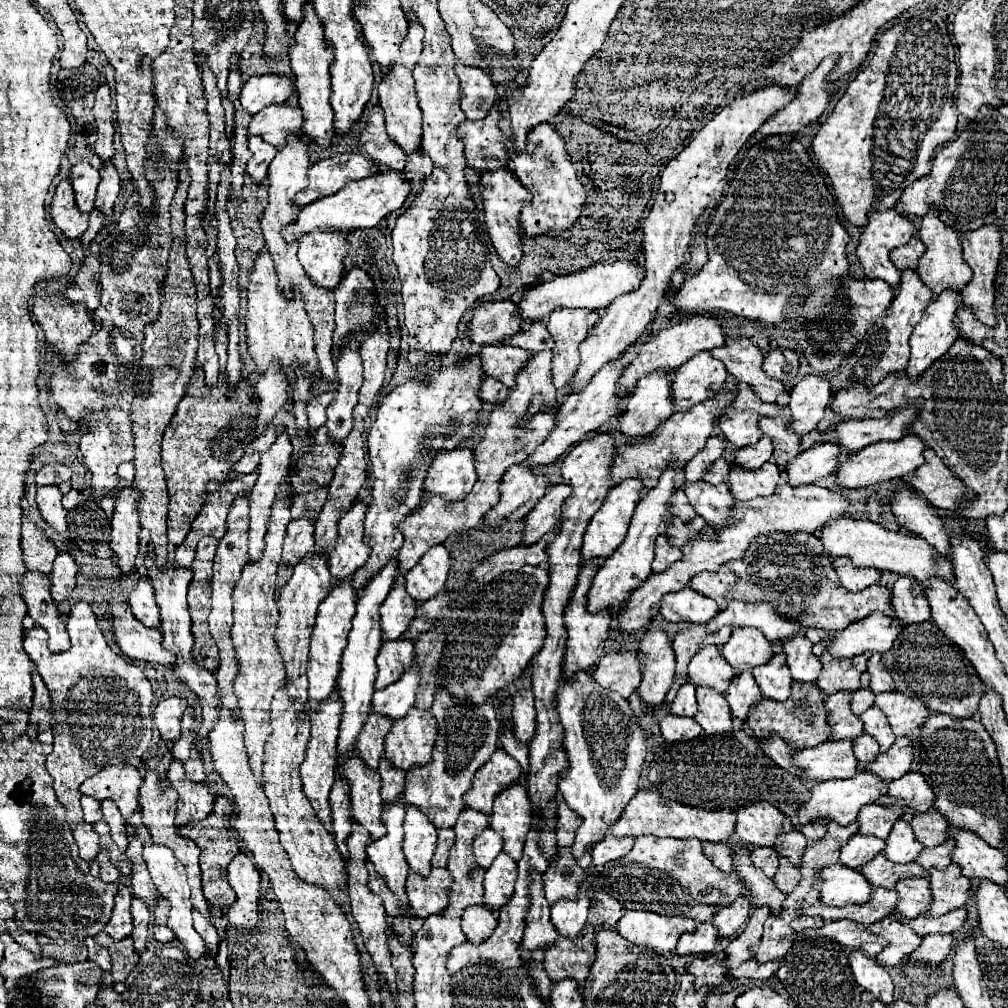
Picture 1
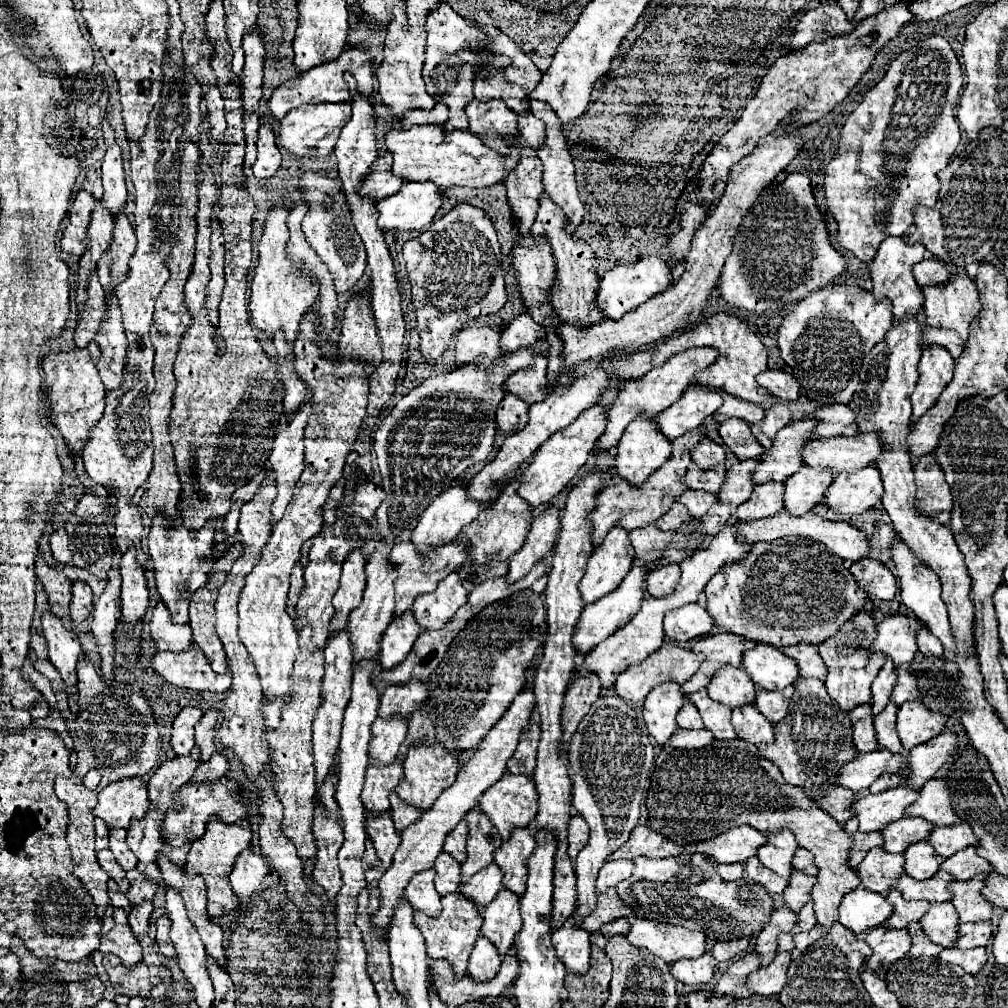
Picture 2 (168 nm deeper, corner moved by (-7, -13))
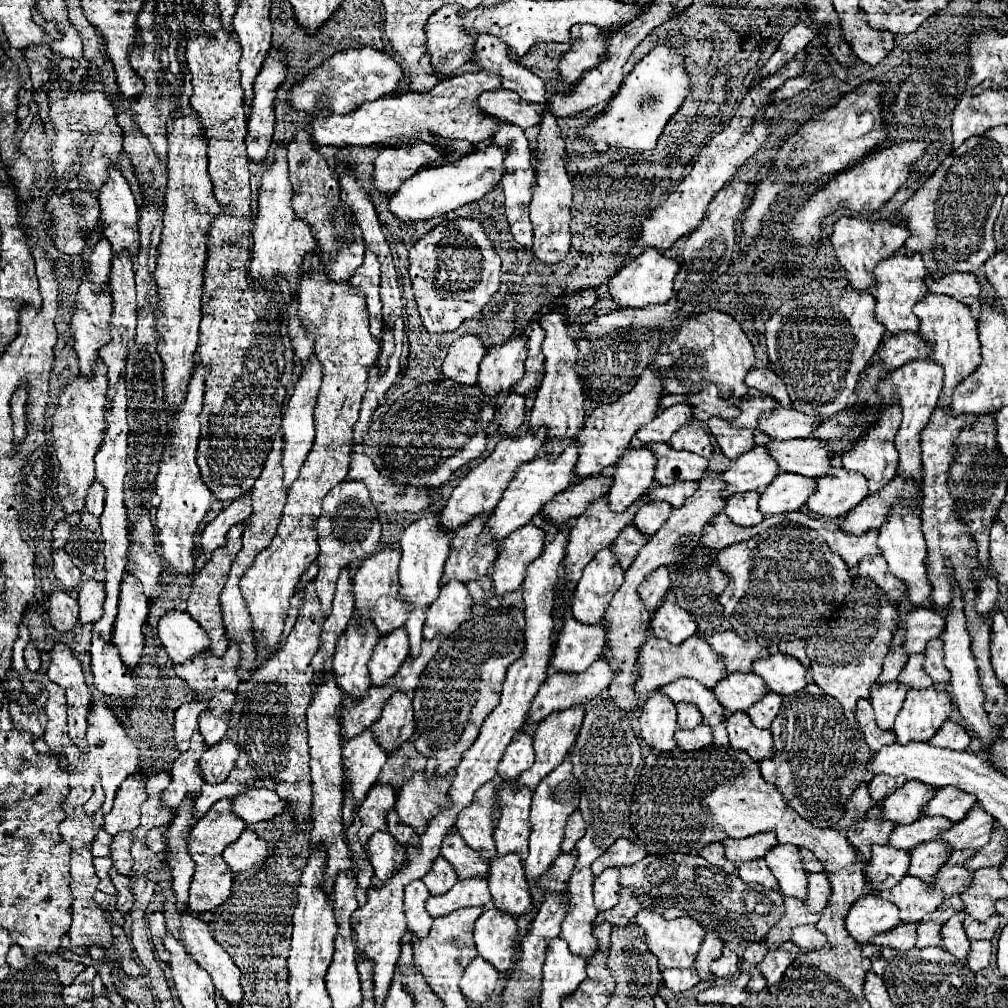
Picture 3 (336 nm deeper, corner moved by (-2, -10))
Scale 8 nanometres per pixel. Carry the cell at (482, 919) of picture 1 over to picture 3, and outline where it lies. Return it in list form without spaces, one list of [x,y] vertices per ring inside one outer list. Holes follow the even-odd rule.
[[[475,957],[469,961],[469,965],[465,967],[465,973],[461,977],[461,991],[463,995],[473,1001],[473,1003],[485,1003],[489,999],[489,995],[493,993],[495,985],[497,985],[499,973],[497,969],[493,969],[493,965],[489,965],[489,961],[485,961],[483,957]]]

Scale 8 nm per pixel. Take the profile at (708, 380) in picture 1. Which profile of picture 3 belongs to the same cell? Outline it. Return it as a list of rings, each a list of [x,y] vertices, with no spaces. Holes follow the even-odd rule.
[[[673,405],[665,411],[661,411],[653,421],[643,425],[637,431],[637,439],[641,443],[657,443],[657,441],[669,441],[671,435],[681,429],[689,419],[693,417],[693,405]]]

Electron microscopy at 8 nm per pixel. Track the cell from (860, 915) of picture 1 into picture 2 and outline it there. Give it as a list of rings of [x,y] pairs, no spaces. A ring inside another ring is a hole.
[[[900,893],[890,895],[894,914],[884,924],[886,928],[908,928],[910,922],[920,920],[926,914],[926,908],[930,908],[930,902],[906,902],[899,897],[902,897]]]

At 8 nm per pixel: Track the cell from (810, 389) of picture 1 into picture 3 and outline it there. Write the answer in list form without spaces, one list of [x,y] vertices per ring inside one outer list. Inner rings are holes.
[[[765,445],[753,447],[749,453],[743,453],[739,459],[731,463],[731,467],[723,473],[727,487],[723,489],[725,497],[745,491],[761,491],[769,487],[769,483],[779,475],[779,465],[769,453]]]

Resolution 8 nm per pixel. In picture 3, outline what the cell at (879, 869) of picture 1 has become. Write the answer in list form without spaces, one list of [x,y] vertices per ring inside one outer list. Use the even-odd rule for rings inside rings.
[[[967,849],[953,851],[949,855],[947,863],[937,871],[937,877],[933,879],[931,887],[941,889],[945,899],[949,899],[955,893],[963,893],[967,889],[967,885],[971,883],[971,877],[973,877],[973,873],[967,871],[963,867],[963,863],[973,855],[975,855],[975,851],[967,851]]]

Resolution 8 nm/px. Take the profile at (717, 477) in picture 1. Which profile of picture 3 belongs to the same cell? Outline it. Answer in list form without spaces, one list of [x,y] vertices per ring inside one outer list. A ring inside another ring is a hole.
[[[649,443],[649,449],[657,455],[655,481],[659,485],[671,485],[675,481],[701,481],[709,461],[689,451],[675,451],[669,443]]]

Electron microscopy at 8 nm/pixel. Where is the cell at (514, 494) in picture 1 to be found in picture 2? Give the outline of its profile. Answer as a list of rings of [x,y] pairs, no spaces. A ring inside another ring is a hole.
[[[504,492],[494,504],[490,504],[478,514],[478,520],[468,524],[460,532],[458,540],[462,540],[462,544],[470,544],[470,558],[474,560],[474,564],[484,566],[492,558],[508,560],[512,554],[516,554],[524,544],[524,538],[530,530],[530,522],[532,522],[532,510],[526,506],[526,502],[516,494],[508,496]]]

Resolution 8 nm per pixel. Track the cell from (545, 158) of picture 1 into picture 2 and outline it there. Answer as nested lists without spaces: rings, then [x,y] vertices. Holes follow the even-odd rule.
[[[542,194],[540,198],[540,208],[538,208],[538,216],[536,220],[540,220],[544,224],[548,242],[552,246],[552,256],[556,260],[556,288],[552,290],[552,304],[558,312],[558,318],[564,320],[566,324],[572,326],[592,326],[596,322],[600,322],[604,316],[598,312],[598,308],[594,308],[594,296],[598,290],[598,274],[596,274],[596,258],[592,254],[592,250],[588,248],[586,242],[582,240],[574,240],[566,230],[566,216],[562,212],[562,208],[558,208],[546,194]]]

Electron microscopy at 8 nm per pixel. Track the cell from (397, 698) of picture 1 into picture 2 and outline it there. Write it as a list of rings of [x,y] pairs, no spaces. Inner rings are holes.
[[[396,716],[392,720],[374,720],[370,734],[370,764],[372,766],[388,766],[398,754],[400,744],[406,738],[408,722],[402,716]]]

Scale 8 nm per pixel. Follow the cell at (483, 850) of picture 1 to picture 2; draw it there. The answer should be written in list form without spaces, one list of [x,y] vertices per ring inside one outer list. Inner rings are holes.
[[[490,864],[488,868],[480,870],[470,880],[466,880],[462,886],[458,886],[456,892],[470,902],[488,906],[500,890],[502,890],[502,870],[498,868],[498,864]]]

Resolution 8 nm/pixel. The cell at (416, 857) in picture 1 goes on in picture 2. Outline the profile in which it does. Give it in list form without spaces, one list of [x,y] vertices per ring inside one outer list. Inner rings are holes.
[[[434,870],[418,872],[410,884],[406,886],[406,900],[410,900],[410,906],[418,912],[424,912],[426,916],[436,918],[440,912],[440,896],[434,888]]]

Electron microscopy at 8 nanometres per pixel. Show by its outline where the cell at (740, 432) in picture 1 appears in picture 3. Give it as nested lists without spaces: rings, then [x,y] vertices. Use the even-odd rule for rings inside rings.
[[[711,417],[707,425],[709,425],[709,431],[715,435],[721,451],[729,459],[737,459],[755,447],[751,429],[735,429],[727,419],[721,419],[721,417]]]

